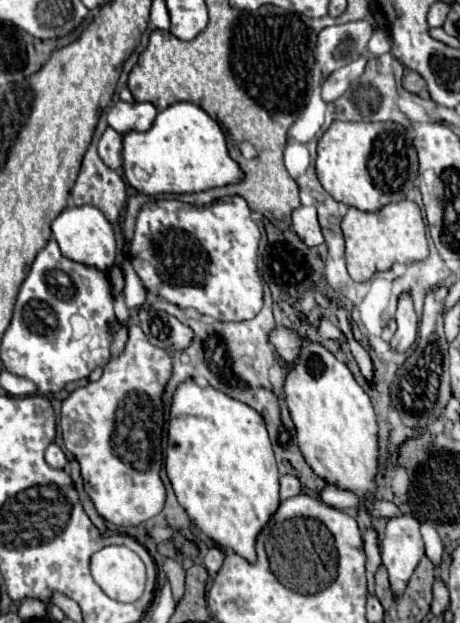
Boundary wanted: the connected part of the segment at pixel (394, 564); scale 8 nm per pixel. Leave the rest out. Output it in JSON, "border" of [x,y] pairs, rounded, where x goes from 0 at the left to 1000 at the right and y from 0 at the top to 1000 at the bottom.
{"border":[[[867,828],[841,838],[833,864],[833,905],[841,909],[854,953],[867,957],[920,892],[911,838],[898,828]]]}

